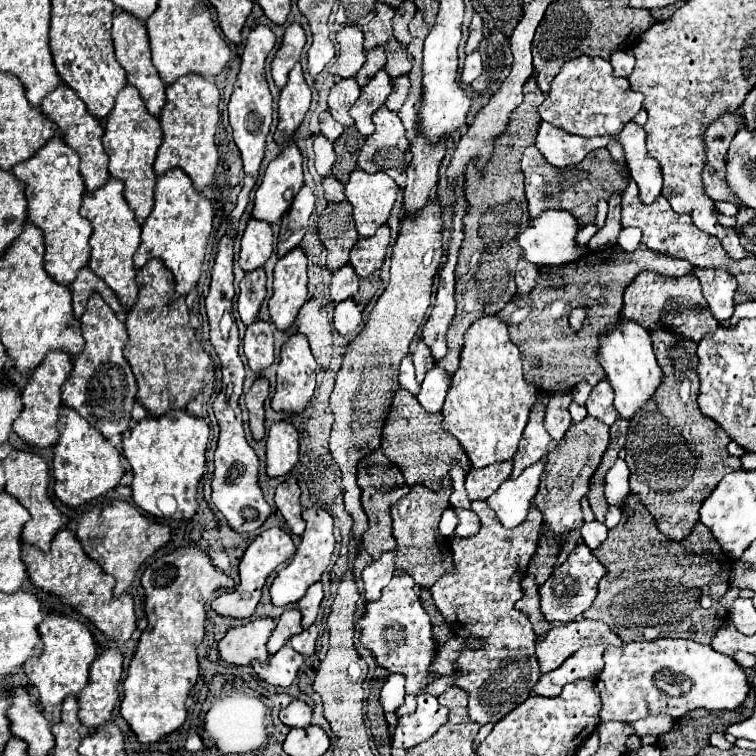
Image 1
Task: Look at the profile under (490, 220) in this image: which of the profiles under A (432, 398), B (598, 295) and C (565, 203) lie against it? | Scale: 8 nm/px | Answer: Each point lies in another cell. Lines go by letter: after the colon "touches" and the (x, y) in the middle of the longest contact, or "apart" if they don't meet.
A: touches (443, 369)
B: touches (508, 300)
C: touches (523, 180)

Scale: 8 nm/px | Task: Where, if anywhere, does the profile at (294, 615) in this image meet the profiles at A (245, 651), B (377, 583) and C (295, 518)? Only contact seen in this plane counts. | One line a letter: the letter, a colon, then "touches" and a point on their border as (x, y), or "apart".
A: touches (269, 638)
B: apart
C: apart

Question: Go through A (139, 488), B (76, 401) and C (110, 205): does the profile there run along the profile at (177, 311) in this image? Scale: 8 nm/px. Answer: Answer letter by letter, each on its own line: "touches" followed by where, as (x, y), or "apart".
A: touches (165, 412)
B: touches (128, 361)
C: touches (137, 289)

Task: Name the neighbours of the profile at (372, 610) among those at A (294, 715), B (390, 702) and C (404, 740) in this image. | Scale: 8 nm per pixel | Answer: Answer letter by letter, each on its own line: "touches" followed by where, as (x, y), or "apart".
A: apart
B: touches (403, 678)
C: touches (426, 693)

